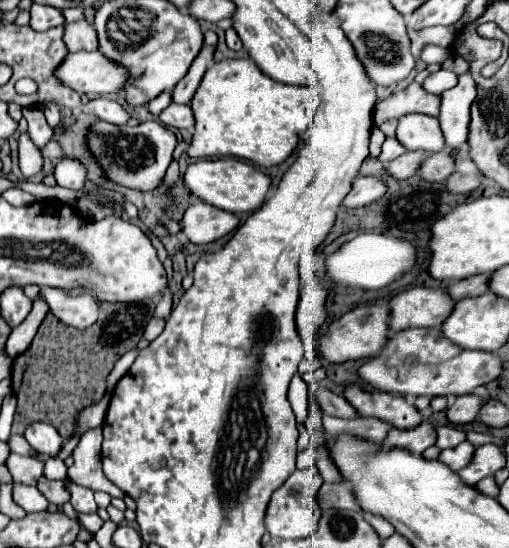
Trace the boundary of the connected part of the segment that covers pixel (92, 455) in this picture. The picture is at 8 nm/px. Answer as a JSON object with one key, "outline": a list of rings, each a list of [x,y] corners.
{"outline":[[[102,428],[88,430],[82,438],[80,444],[74,450],[74,466],[68,468],[68,478],[76,482],[78,486],[86,486],[90,490],[100,490],[110,494],[112,498],[124,498],[126,494],[108,482],[108,478],[102,472],[102,462],[100,462],[100,444],[102,444]]]}

